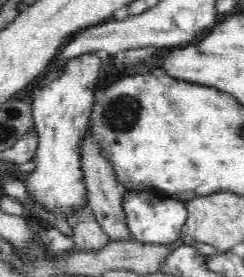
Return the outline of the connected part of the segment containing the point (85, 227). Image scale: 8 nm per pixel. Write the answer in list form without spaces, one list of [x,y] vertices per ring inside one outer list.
[[[89,207],[79,212],[72,212],[69,216],[59,215],[65,218],[73,229],[72,238],[76,249],[97,251],[110,242],[110,237],[103,231]]]

